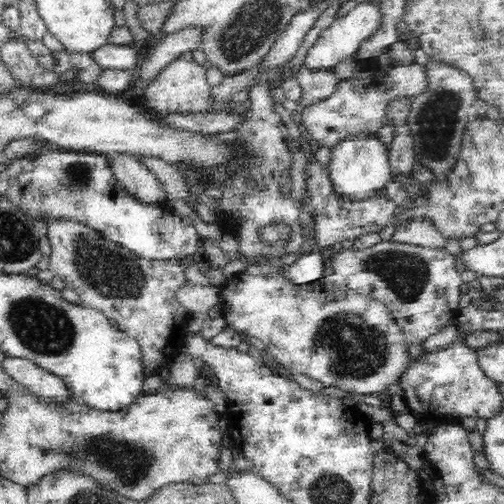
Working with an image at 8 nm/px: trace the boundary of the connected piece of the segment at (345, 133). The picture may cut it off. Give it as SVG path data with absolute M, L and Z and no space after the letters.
M415 62L409 65L398 65L394 66L388 74L378 72L372 65L366 65L363 72L360 72L356 78L340 81L334 96L326 98L324 102L305 107L300 112L301 124L319 146L331 149L352 135L376 134L379 128L388 123L385 108L394 97L417 97L428 90L430 90L430 83L428 83L426 65Z

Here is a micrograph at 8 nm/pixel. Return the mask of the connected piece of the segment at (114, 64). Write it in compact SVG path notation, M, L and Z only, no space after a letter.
M106 44L91 55L104 70L136 70L140 60L134 45Z

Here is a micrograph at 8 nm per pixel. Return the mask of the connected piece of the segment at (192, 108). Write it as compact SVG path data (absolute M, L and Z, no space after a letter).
M184 56L172 64L142 93L150 111L155 114L206 114L214 112L213 86L206 78L207 64L198 64Z

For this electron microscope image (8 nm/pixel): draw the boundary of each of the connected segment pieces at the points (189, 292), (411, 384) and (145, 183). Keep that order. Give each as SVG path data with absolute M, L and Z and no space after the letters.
M184 281L175 291L176 301L190 314L206 314L214 307L220 307L219 290L216 286L203 286L192 281Z
M458 340L438 352L422 351L419 357L411 360L398 386L407 411L418 422L434 425L450 421L460 423L460 418L464 416L472 416L474 420L487 420L500 410L503 401L497 383L480 368L477 349Z
M113 154L109 157L109 166L119 186L140 203L158 203L167 199L162 185L142 160L129 154Z

